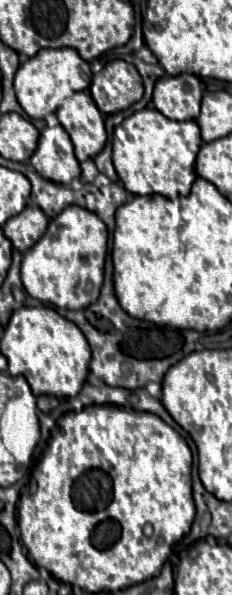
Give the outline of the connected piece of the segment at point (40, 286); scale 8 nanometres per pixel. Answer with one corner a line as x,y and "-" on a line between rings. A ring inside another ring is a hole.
67,206
49,222
45,236
23,254
21,280
29,296
61,310
83,310
97,302
103,284
107,228
93,212

